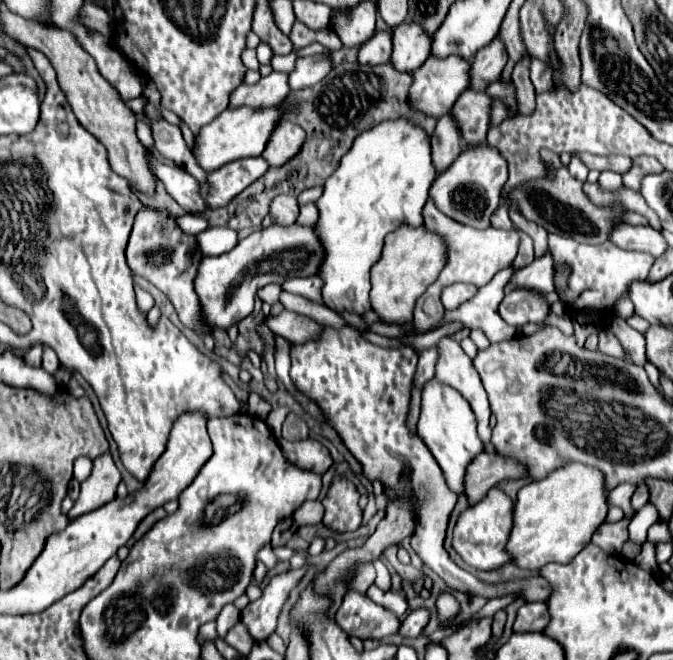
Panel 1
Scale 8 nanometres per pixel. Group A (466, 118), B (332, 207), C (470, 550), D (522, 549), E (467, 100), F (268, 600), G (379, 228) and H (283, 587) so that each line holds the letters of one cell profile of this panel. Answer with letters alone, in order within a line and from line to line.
A E
B G
C
D
F H

